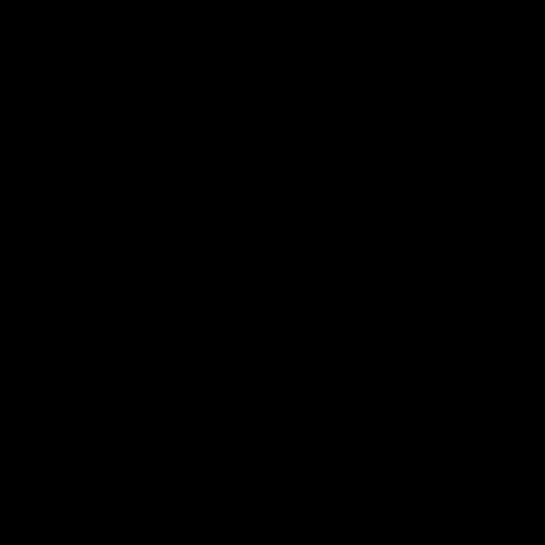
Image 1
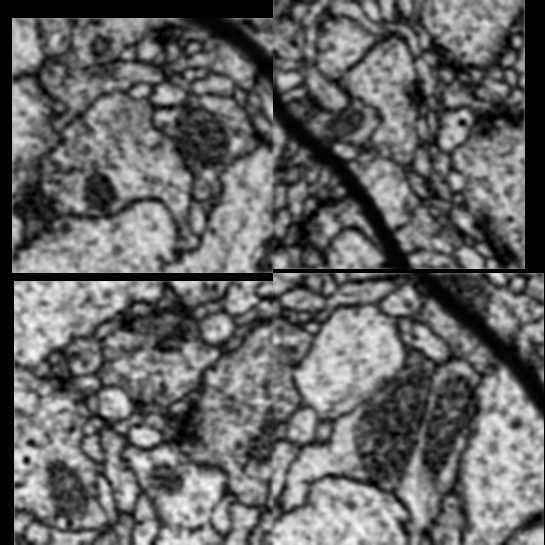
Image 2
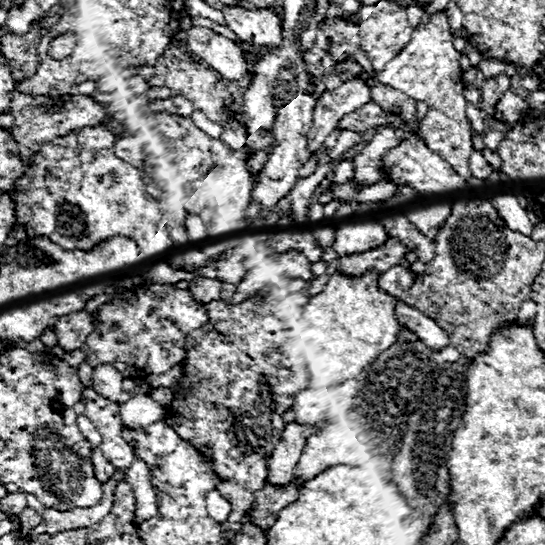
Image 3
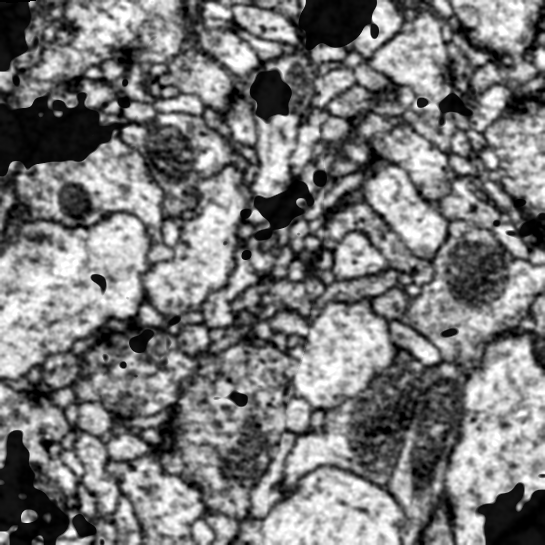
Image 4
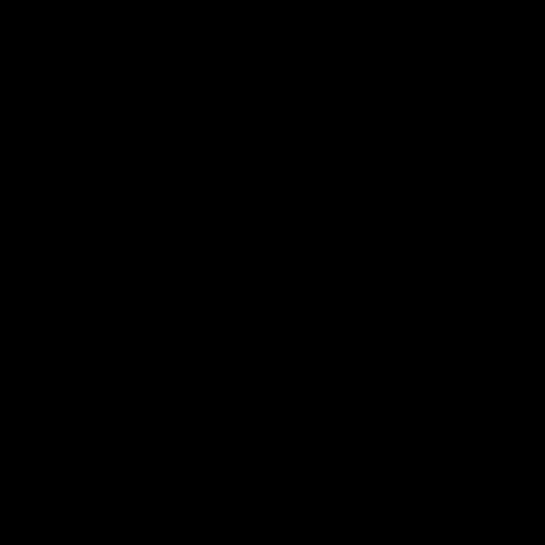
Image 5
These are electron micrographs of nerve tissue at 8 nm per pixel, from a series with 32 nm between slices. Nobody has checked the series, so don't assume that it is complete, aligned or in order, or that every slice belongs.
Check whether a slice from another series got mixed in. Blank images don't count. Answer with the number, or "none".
none

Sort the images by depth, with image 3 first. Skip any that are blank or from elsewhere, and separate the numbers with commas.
3, 4, 2

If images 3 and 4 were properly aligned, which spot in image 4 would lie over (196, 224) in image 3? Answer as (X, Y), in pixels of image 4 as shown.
(172, 231)

